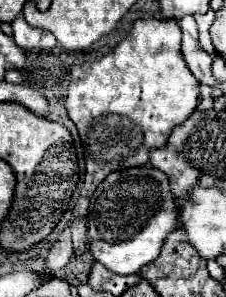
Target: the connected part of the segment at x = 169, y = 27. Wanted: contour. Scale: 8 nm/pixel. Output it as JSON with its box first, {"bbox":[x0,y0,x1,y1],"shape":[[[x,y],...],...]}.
{"bbox":[43,19,199,275],"shape":[[[137,19],[129,35],[115,49],[85,67],[77,65],[71,69],[65,107],[79,129],[85,149],[85,181],[71,221],[49,249],[49,267],[43,273],[55,275],[71,261],[71,223],[87,215],[89,195],[101,179],[111,171],[149,163],[149,149],[163,147],[171,129],[183,123],[199,101],[199,81],[183,59],[181,31],[175,19]]]}

